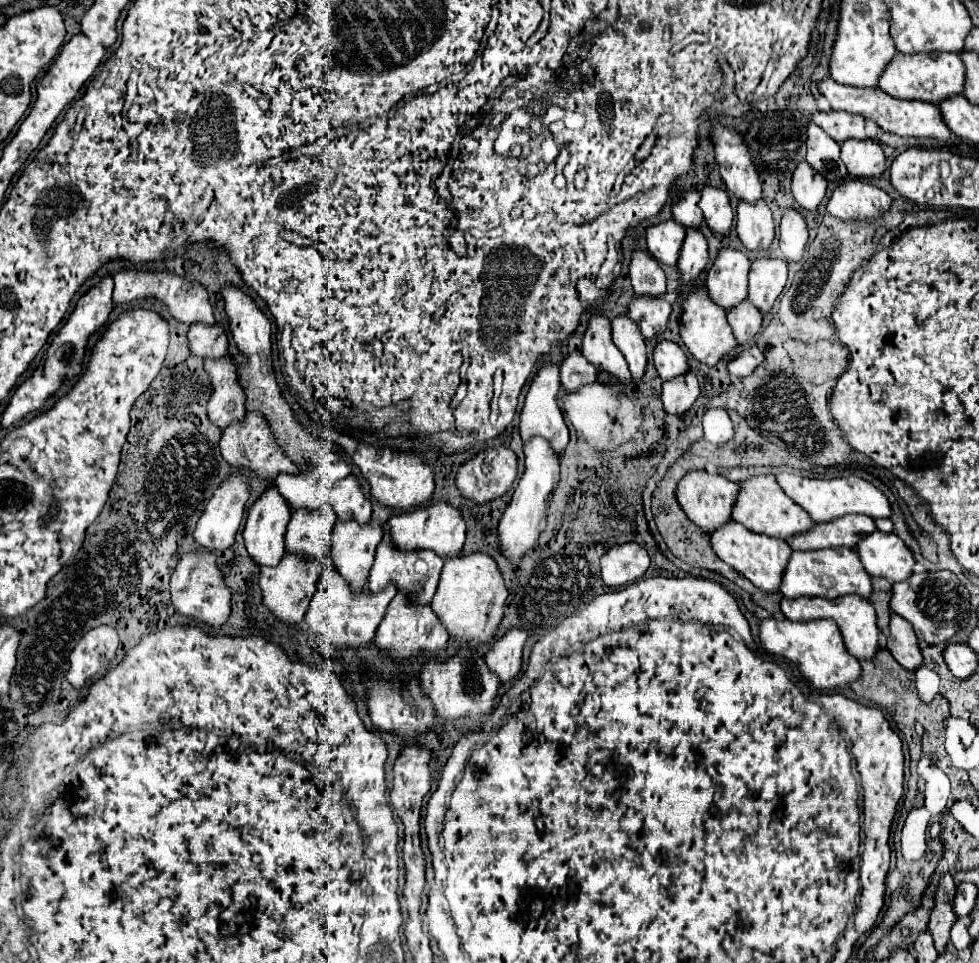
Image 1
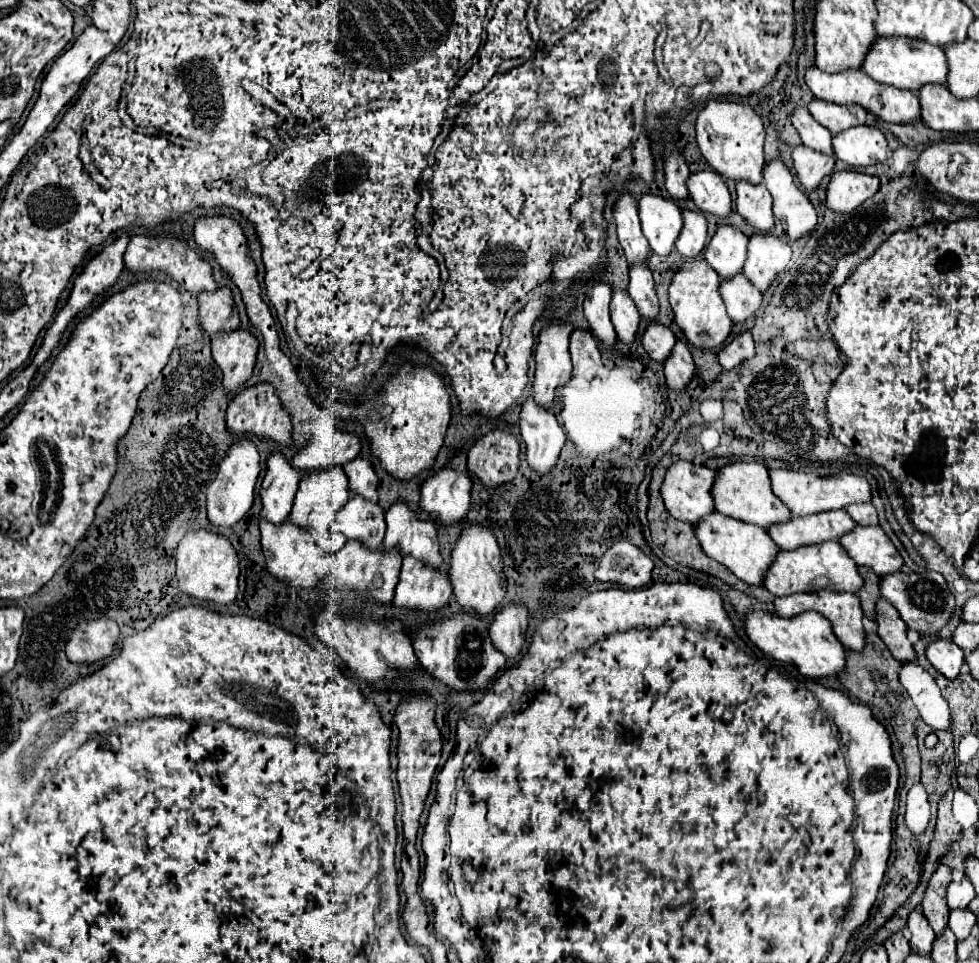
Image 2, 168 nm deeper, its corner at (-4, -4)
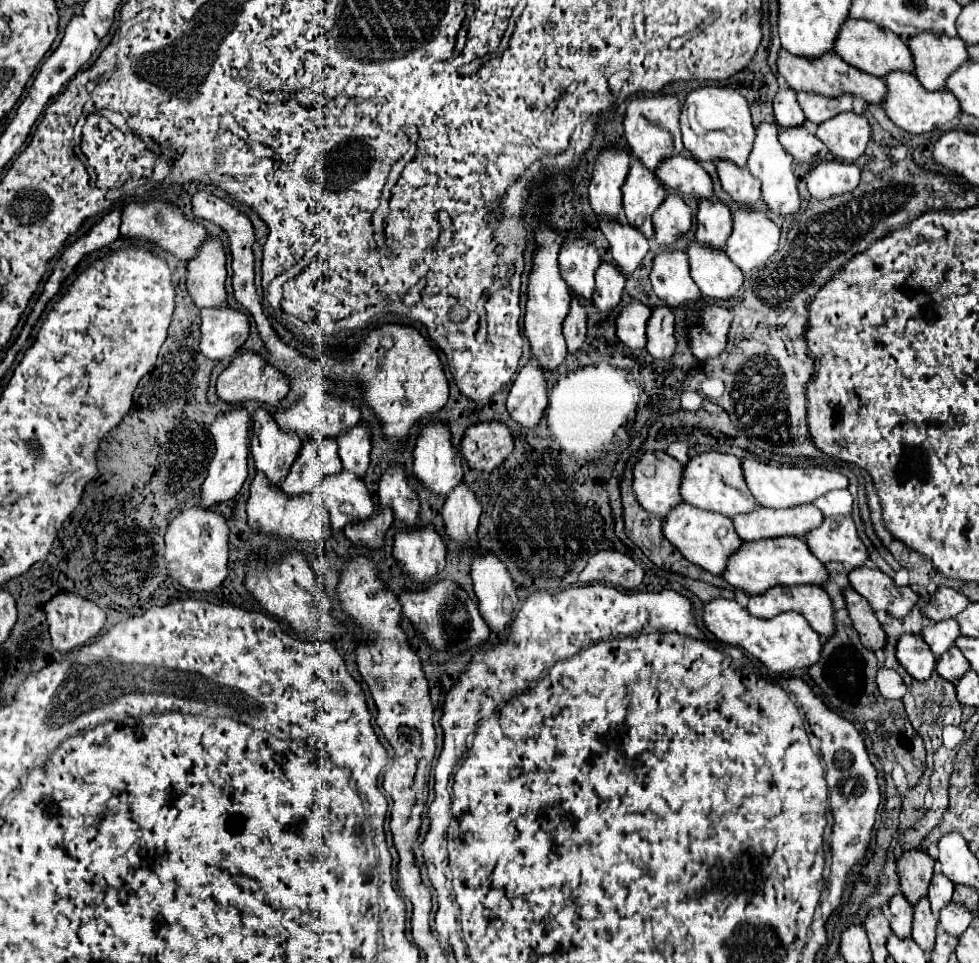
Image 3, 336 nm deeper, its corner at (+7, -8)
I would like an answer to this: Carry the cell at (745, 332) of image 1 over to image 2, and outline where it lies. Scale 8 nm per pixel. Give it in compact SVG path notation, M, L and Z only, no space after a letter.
M743 274L721 280L719 292L727 306L729 318L735 322L751 318L761 306L759 290Z

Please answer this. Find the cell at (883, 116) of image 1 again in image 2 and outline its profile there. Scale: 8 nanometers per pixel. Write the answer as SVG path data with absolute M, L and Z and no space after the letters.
M809 66L803 76L807 88L815 94L819 100L835 102L835 104L861 104L865 110L873 112L877 118L885 122L911 122L919 120L919 98L911 90L901 90L891 84L879 84L877 80L871 80L861 68L847 68L837 74L829 74L819 70L817 66Z

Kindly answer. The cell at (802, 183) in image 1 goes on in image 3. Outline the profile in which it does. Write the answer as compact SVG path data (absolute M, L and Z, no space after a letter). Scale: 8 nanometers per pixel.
M806 126L782 130L778 140L782 148L794 158L796 164L816 164L826 160L828 148Z

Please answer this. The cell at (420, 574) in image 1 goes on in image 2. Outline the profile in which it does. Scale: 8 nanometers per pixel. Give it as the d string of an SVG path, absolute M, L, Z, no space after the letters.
M407 502L391 504L391 508L385 514L385 522L385 548L391 548L391 544L399 544L401 554L411 552L411 556L415 556L417 560L425 560L435 568L443 564L435 524L429 518L415 514Z

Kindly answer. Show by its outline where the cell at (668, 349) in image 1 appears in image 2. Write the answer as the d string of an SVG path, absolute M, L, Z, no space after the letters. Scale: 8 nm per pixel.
M651 320L641 336L641 344L653 360L663 362L671 354L671 348L675 344L675 334L667 324L661 324L659 320Z

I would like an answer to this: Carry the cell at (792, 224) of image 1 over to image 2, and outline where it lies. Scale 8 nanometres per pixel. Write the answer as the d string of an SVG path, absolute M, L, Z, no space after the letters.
M781 156L765 162L763 184L773 196L773 214L783 222L789 240L797 240L817 226L817 212L809 196L799 188Z

